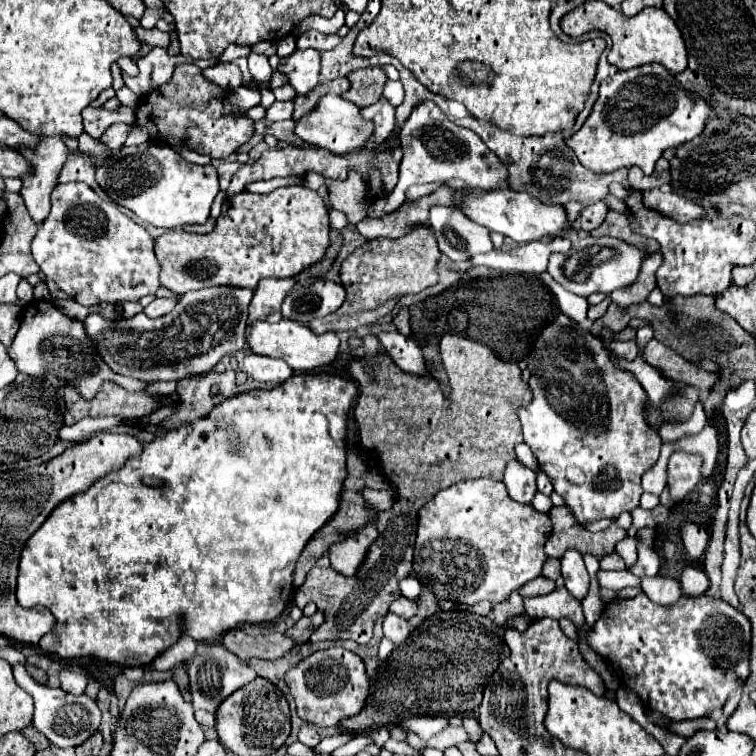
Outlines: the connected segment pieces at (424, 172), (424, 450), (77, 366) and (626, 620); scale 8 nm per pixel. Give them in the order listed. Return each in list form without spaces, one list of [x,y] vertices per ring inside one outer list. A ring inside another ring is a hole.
[[[422,101],[412,109],[406,127],[402,127],[400,131],[400,141],[404,151],[400,163],[400,181],[386,199],[373,200],[368,211],[370,218],[381,218],[398,209],[406,199],[408,185],[460,181],[466,187],[494,189],[500,181],[506,179],[506,167],[496,157],[496,153],[492,153],[472,129],[460,127],[450,121],[434,101]]]
[[[444,335],[440,341],[440,357],[444,369],[450,377],[450,399],[446,399],[440,391],[440,383],[436,379],[414,377],[404,373],[386,353],[378,353],[368,359],[368,367],[354,359],[348,365],[348,373],[358,383],[358,401],[354,407],[354,419],[360,429],[360,447],[362,449],[378,449],[382,471],[390,471],[394,475],[396,487],[396,503],[390,511],[378,513],[376,527],[378,539],[370,545],[364,561],[360,563],[356,575],[344,577],[332,567],[314,565],[306,575],[306,581],[298,587],[296,603],[314,601],[318,611],[324,613],[324,623],[310,637],[312,643],[318,641],[334,641],[334,639],[352,639],[356,643],[368,643],[372,637],[372,627],[378,617],[388,613],[390,603],[400,595],[398,581],[408,577],[412,571],[412,551],[416,537],[416,513],[424,507],[438,491],[452,487],[454,483],[466,479],[488,477],[494,481],[502,481],[504,465],[514,459],[514,445],[522,443],[522,429],[518,421],[518,407],[528,403],[528,383],[520,377],[520,367],[510,361],[502,361],[494,357],[494,353],[476,341],[470,341],[460,335]]]
[[[32,301],[26,305],[24,323],[18,329],[12,349],[8,349],[7,352],[9,357],[16,361],[20,373],[48,379],[54,387],[66,387],[66,385],[76,387],[86,399],[92,399],[96,395],[104,379],[112,379],[114,383],[120,383],[132,391],[140,391],[150,384],[112,373],[112,369],[104,365],[96,349],[92,349],[92,343],[88,341],[88,335],[84,333],[82,323],[76,319],[70,319],[58,307],[46,301],[40,301],[40,303]]]
[[[644,593],[636,595],[634,599],[614,599],[614,601],[610,601],[610,603],[604,607],[600,619],[598,619],[596,625],[592,627],[592,631],[590,631],[590,635],[588,635],[588,645],[590,645],[600,657],[604,657],[604,659],[620,673],[622,679],[626,679],[624,685],[630,687],[632,691],[636,691],[636,693],[640,695],[640,699],[644,701],[644,705],[648,705],[648,707],[654,709],[654,711],[660,711],[662,715],[666,715],[666,717],[670,717],[670,719],[674,719],[674,721],[710,717],[716,709],[720,709],[720,707],[726,703],[728,695],[730,695],[734,689],[742,687],[742,683],[746,681],[746,677],[748,677],[748,673],[750,673],[750,621],[748,621],[748,617],[746,617],[744,613],[736,611],[736,609],[734,609],[732,605],[728,605],[724,599],[710,597],[710,595],[706,595],[706,593],[704,593],[704,595],[696,595],[696,597],[692,597],[692,595],[682,595],[682,597],[678,599],[678,603],[668,605],[668,607],[658,605],[658,603],[652,603]]]

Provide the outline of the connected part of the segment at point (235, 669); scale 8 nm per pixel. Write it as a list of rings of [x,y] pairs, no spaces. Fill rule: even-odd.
[[[224,645],[206,647],[204,651],[196,653],[196,657],[190,663],[188,663],[188,675],[192,671],[192,683],[190,683],[192,705],[194,705],[194,709],[206,709],[210,713],[214,713],[218,709],[218,705],[220,705],[220,701],[224,701],[224,697],[228,697],[230,693],[244,687],[248,681],[252,681],[256,677],[256,671],[252,667],[248,667],[248,663],[244,659],[240,659],[236,653],[232,653]]]

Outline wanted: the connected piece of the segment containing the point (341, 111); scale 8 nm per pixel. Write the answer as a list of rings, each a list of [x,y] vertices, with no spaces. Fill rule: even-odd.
[[[326,95],[318,101],[318,105],[310,113],[306,113],[300,121],[296,121],[294,133],[308,145],[316,145],[336,155],[344,155],[364,145],[364,141],[372,133],[372,123],[360,117],[360,111],[356,105],[352,105],[352,101],[344,101],[338,95]]]

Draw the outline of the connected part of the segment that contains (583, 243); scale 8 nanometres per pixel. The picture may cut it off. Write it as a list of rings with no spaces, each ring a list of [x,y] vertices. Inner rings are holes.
[[[586,237],[572,241],[572,247],[568,253],[552,253],[548,263],[548,273],[570,293],[576,293],[580,297],[588,297],[592,293],[612,293],[618,287],[630,285],[638,271],[640,263],[646,257],[646,253],[626,241],[612,239],[612,237]]]

